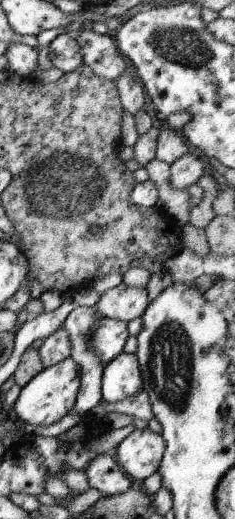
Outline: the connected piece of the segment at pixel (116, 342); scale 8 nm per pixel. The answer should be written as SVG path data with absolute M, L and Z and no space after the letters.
M103 317L99 320L99 328L91 332L87 348L106 365L123 351L127 337L127 322Z

